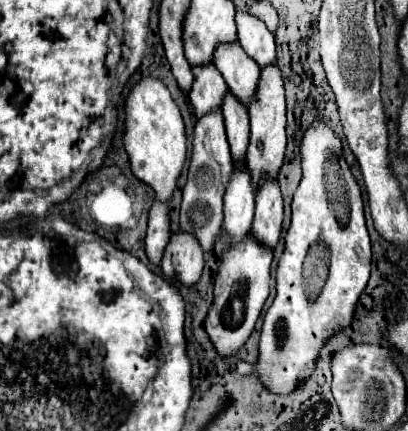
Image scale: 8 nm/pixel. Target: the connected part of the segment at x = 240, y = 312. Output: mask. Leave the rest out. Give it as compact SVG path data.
M248 235L242 245L234 245L224 253L220 271L214 281L214 301L204 321L206 333L220 357L234 357L248 341L262 311L262 305L270 293L270 265L272 253L266 247L256 245L252 235Z

